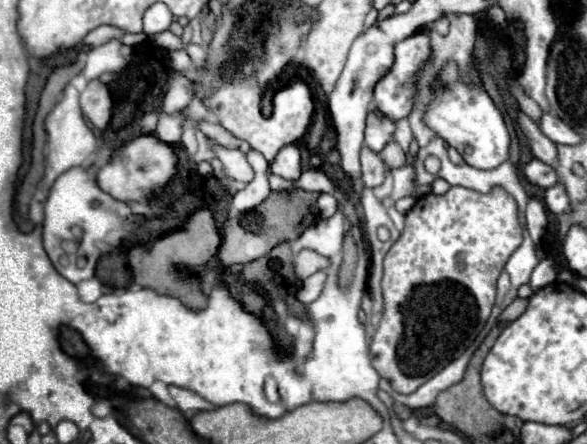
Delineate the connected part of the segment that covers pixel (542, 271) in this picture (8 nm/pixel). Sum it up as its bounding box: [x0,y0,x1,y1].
[529,259,557,291]

